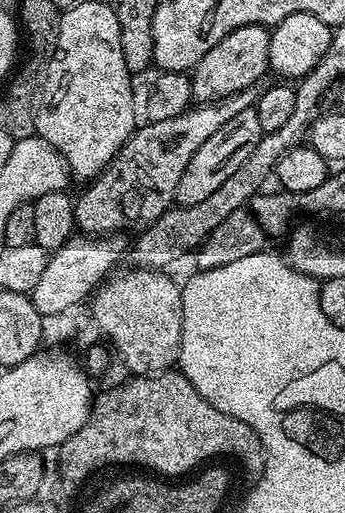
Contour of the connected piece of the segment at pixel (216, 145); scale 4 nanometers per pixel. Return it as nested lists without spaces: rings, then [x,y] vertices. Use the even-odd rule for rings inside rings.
[[[252,108],[239,112],[233,120],[228,120],[228,124],[224,124],[220,132],[208,136],[208,140],[200,144],[196,156],[188,160],[188,168],[184,168],[184,176],[180,176],[180,184],[176,184],[175,203],[180,206],[191,206],[200,204],[200,200],[212,196],[212,192],[216,192],[216,188],[220,188],[220,184],[224,184],[224,180],[228,180],[228,176],[232,176],[232,172],[236,172],[236,168],[240,168],[240,164],[248,160],[248,156],[252,156],[252,148],[260,144],[262,136],[260,120]]]

